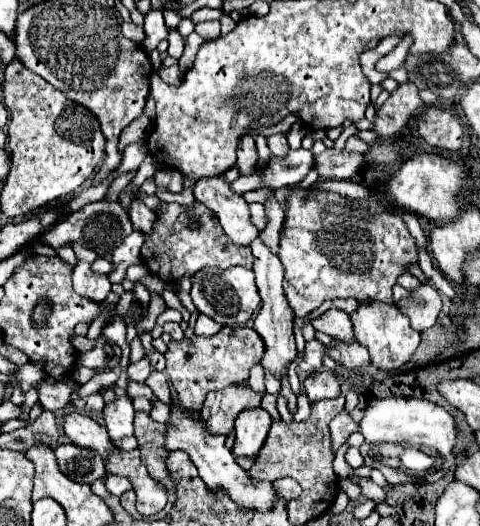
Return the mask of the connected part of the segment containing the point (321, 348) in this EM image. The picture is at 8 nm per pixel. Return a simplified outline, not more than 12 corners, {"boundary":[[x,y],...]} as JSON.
{"boundary":[[318,340],[306,342],[304,372],[322,370],[322,360],[328,348]]}

